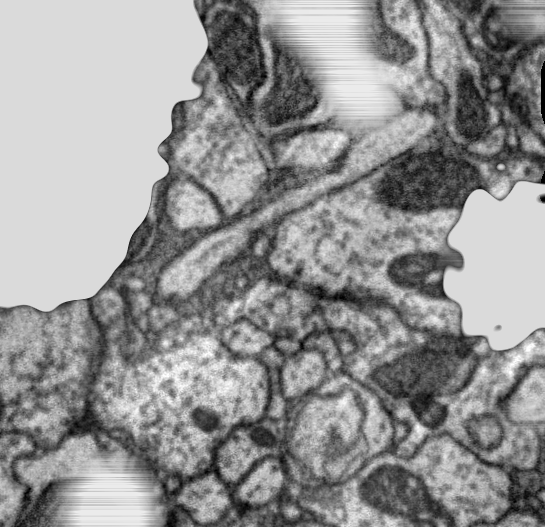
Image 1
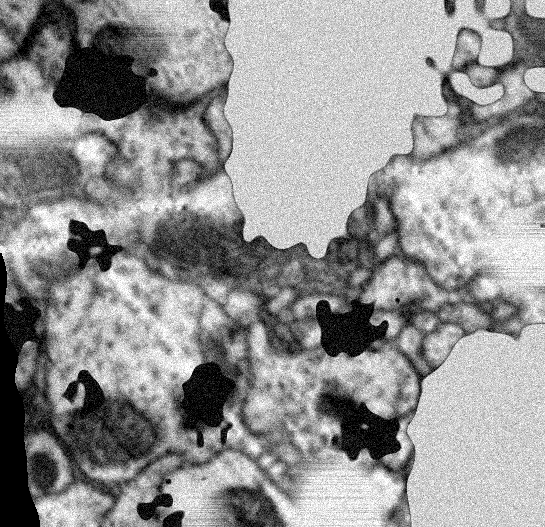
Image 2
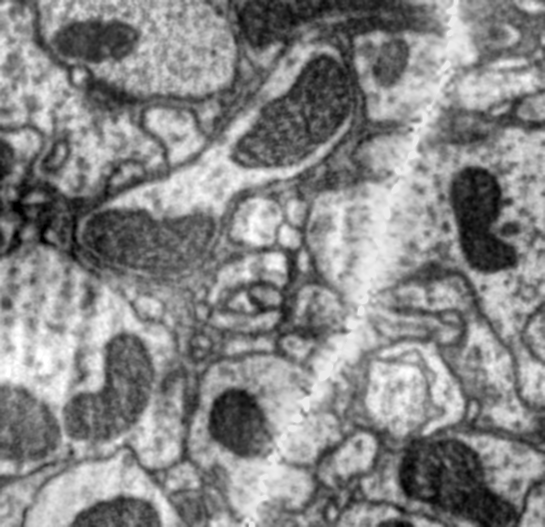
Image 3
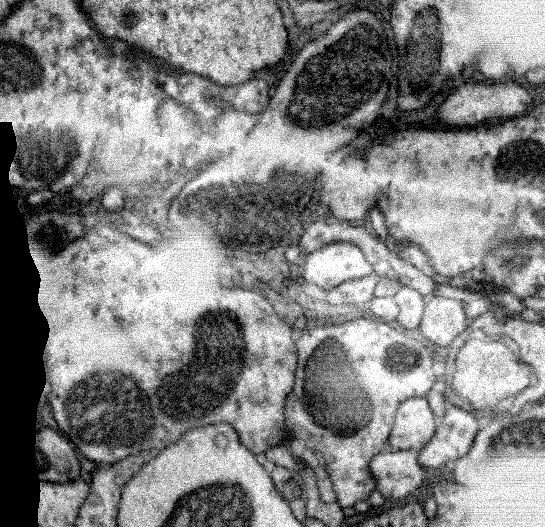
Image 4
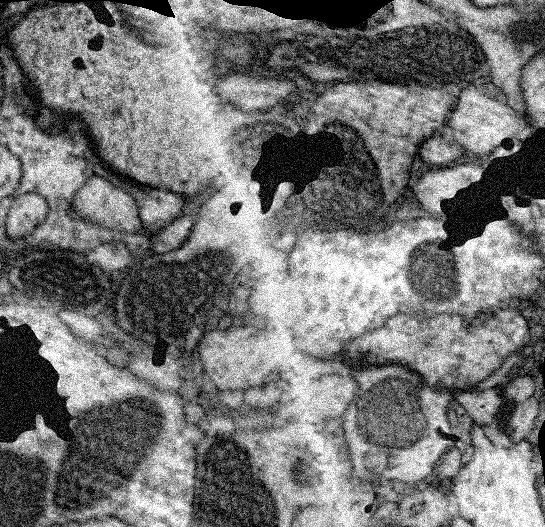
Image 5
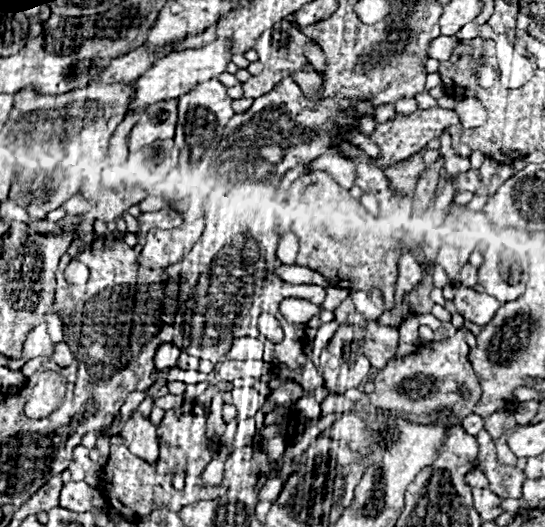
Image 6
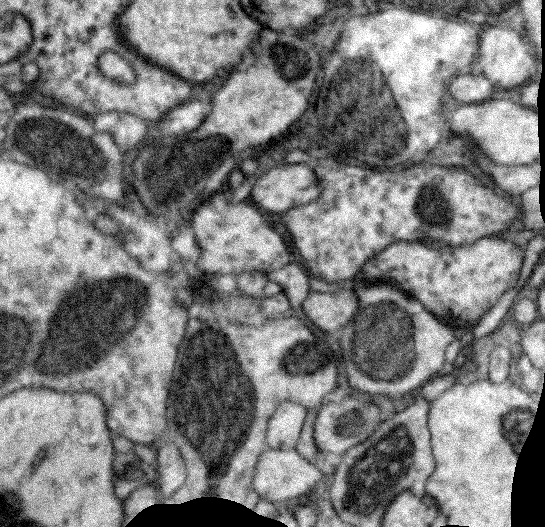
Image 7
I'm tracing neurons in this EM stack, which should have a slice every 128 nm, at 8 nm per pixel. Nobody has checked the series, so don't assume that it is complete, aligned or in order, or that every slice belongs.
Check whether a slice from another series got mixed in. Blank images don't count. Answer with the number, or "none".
6

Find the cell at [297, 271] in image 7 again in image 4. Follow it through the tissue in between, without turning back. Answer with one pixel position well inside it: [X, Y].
[411, 303]

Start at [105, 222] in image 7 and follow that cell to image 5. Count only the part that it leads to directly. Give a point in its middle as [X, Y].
[118, 357]

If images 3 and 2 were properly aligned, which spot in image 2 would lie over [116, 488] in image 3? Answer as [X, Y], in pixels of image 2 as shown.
[224, 483]

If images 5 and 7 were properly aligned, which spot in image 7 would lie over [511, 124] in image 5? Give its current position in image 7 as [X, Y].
[530, 68]

